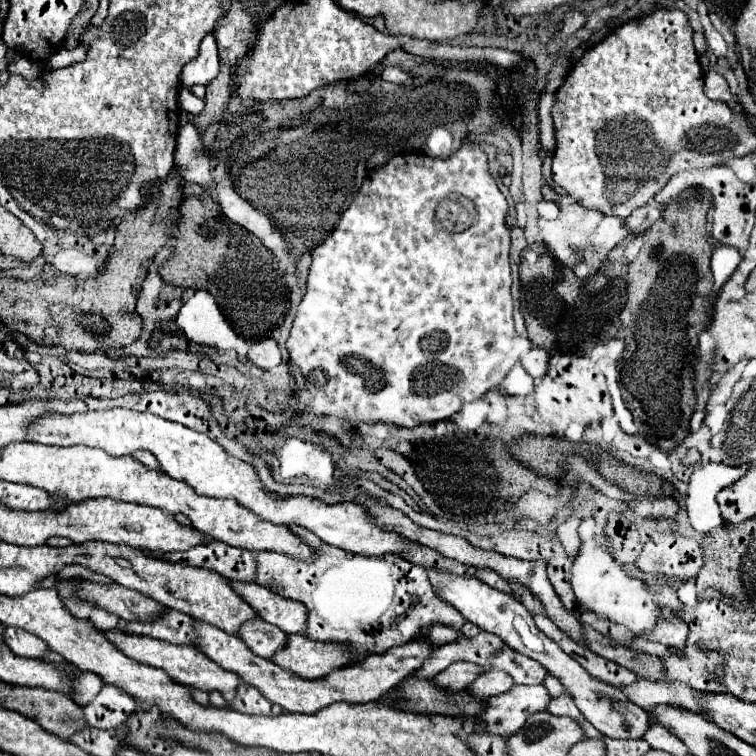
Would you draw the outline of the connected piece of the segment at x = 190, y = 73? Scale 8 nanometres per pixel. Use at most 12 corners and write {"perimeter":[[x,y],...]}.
{"perimeter":[[208,34],[200,54],[182,70],[184,86],[208,84],[218,74],[216,38]]}

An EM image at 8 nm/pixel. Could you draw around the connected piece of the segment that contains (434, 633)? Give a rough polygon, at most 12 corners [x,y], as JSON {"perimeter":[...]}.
{"perimeter":[[442,624],[422,630],[430,642],[438,646],[454,642],[458,638],[452,628]]}

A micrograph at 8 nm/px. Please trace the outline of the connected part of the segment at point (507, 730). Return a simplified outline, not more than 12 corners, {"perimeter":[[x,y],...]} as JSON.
{"perimeter":[[544,684],[488,698],[490,734],[514,734],[552,696]]}

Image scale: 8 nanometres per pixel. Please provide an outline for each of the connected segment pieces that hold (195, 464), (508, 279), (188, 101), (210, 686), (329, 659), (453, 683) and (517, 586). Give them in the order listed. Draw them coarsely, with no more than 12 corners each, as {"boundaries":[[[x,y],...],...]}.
{"boundaries":[[[132,410],[46,412],[30,442],[150,450],[200,496],[352,554],[408,552],[360,504],[266,490],[206,434]],[[484,150],[312,250],[296,424],[448,420],[532,348]],[[180,88],[180,108],[200,114],[204,100],[190,90]],[[118,628],[104,636],[128,658],[180,684],[218,690],[226,702],[240,678],[198,654]],[[290,634],[274,664],[314,680],[342,668],[342,646]],[[454,662],[434,680],[446,690],[464,690],[482,668],[472,662]],[[508,582],[528,612],[544,616],[544,604],[520,582]]]}

